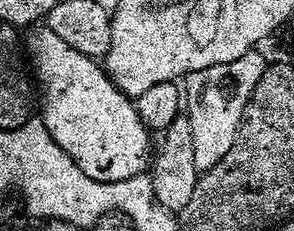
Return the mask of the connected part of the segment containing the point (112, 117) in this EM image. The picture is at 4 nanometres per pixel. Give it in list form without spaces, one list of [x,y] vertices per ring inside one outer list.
[[[48,25],[31,26],[25,32],[24,47],[40,88],[42,124],[74,164],[97,183],[126,183],[147,174],[152,167],[151,132],[140,121],[137,106],[118,90],[103,68],[89,55],[76,53],[60,41]]]

